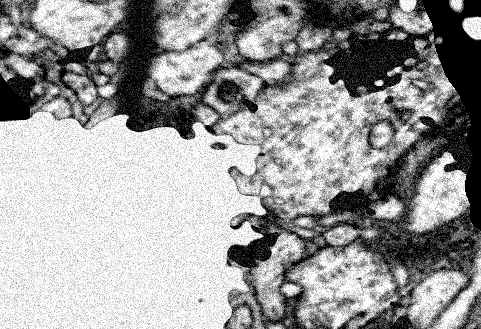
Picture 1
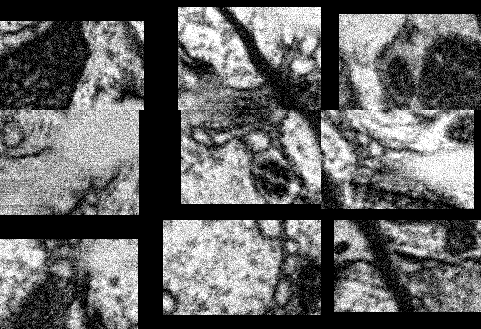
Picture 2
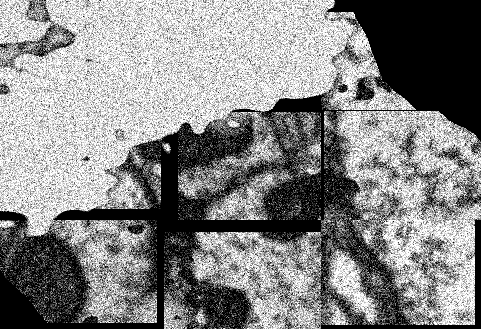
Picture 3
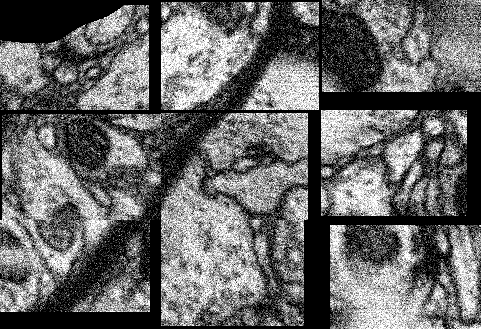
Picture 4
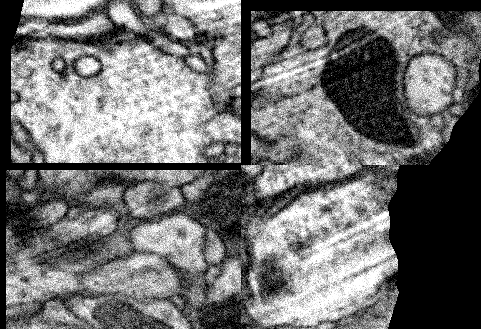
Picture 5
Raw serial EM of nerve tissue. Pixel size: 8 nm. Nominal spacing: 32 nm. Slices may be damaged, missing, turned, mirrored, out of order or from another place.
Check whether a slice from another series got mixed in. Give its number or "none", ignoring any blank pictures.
3

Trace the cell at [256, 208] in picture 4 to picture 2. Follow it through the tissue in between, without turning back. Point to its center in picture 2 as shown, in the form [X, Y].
[64, 186]

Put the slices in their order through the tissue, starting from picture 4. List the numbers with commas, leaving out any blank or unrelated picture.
4, 5, 1, 2

